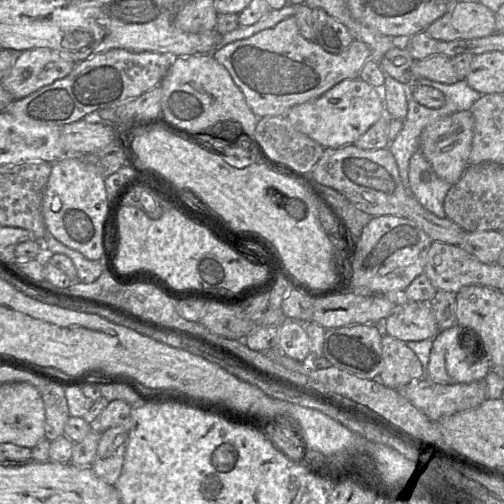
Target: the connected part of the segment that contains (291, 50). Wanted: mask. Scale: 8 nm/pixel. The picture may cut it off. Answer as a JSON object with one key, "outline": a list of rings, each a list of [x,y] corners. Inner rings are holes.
{"outline":[[[293,15],[272,28],[219,46],[211,54],[228,70],[253,113],[262,118],[286,115],[293,106],[320,97],[342,80],[358,78],[371,52],[367,44],[353,40],[341,53],[329,53],[301,35]]]}

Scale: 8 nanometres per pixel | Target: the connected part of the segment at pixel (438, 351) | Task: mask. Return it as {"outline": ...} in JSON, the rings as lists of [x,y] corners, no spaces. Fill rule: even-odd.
{"outline":[[[456,324],[439,331],[433,338],[426,374],[433,382],[457,384],[483,381],[490,370],[491,361],[489,355],[483,350],[479,339],[469,330]],[[480,351],[482,351],[481,355],[476,353]]]}

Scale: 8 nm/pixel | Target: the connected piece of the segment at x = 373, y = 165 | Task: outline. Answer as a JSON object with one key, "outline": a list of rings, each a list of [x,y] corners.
{"outline":[[[349,144],[339,148],[325,148],[322,157],[309,174],[317,183],[337,190],[358,209],[373,217],[395,215],[414,221],[432,242],[460,245],[467,232],[449,218],[439,218],[425,209],[410,190],[404,187],[396,160],[388,147],[365,150]]]}

